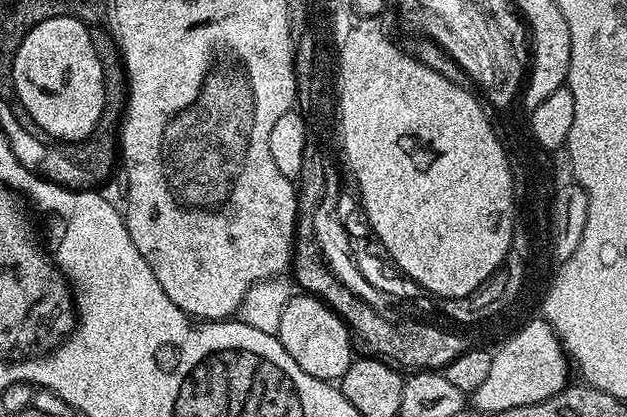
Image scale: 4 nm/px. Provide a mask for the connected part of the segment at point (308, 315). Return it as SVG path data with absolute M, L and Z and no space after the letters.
M291 296L284 307L284 315L280 318L280 331L276 336L284 351L288 351L288 355L296 359L300 371L308 371L308 375L316 379L334 383L348 371L352 360L350 332L342 318L317 297Z

